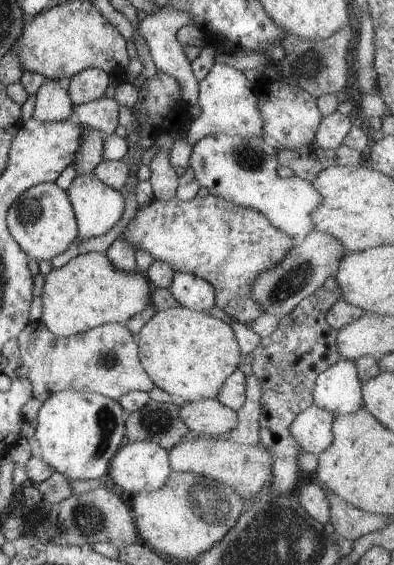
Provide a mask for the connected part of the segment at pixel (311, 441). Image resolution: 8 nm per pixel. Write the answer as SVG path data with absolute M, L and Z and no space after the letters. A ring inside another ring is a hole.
M313 405L302 411L291 422L291 435L297 440L301 453L319 455L334 440L332 423L334 413Z

